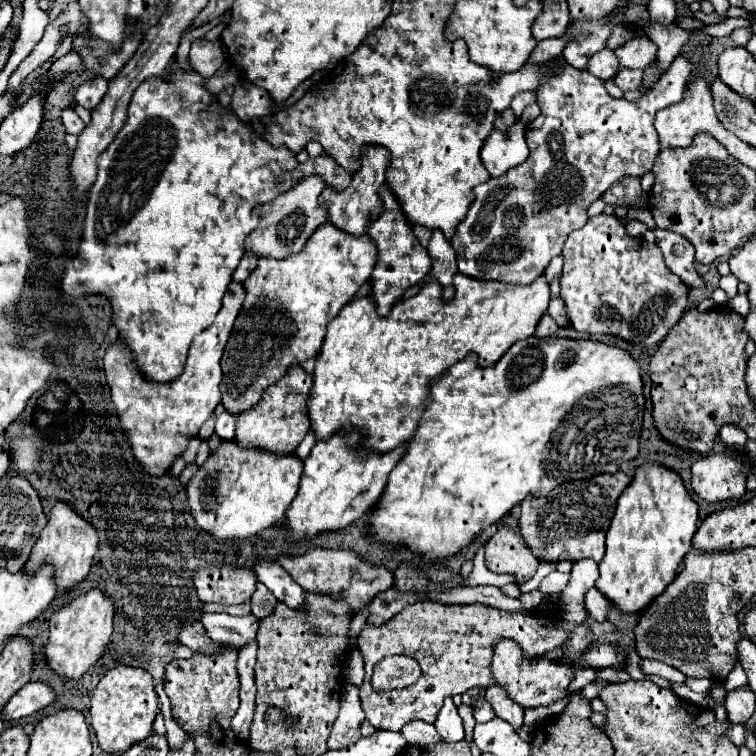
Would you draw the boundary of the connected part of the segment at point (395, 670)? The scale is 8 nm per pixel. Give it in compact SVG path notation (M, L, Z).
M390 656L376 664L372 686L376 690L396 690L414 684L420 678L420 666L410 656Z

